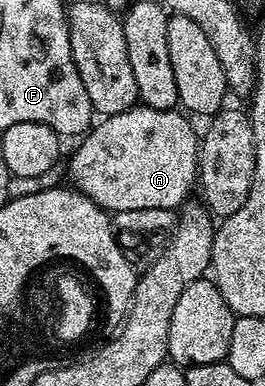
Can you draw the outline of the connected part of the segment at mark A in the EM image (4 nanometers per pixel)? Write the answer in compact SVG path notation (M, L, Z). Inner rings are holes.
M144 104L135 105L118 114L104 115L78 141L82 142L78 144L77 151L69 162L72 185L92 202L99 204L102 210L113 214L131 212L134 208L176 211L192 190L194 193L199 178L199 134L198 131L193 131L188 120L190 121L180 109L160 110Z

